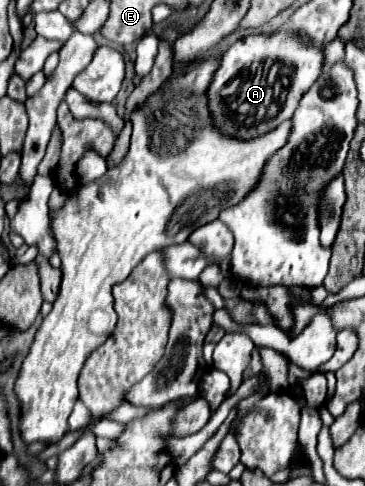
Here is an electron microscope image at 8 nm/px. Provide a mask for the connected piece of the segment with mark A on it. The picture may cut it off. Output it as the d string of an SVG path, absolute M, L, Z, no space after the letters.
M278 31L272 35L248 35L236 41L220 59L220 65L206 91L208 111L214 127L234 139L256 139L288 121L300 97L312 87L322 71L324 53L308 39Z

